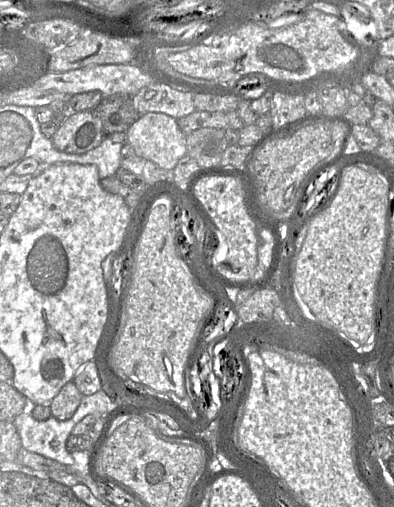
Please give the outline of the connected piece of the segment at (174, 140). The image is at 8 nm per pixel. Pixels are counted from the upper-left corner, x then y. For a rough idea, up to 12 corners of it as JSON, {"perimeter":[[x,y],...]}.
{"perimeter":[[141,116],[126,131],[135,153],[166,171],[187,154],[177,119]]}

